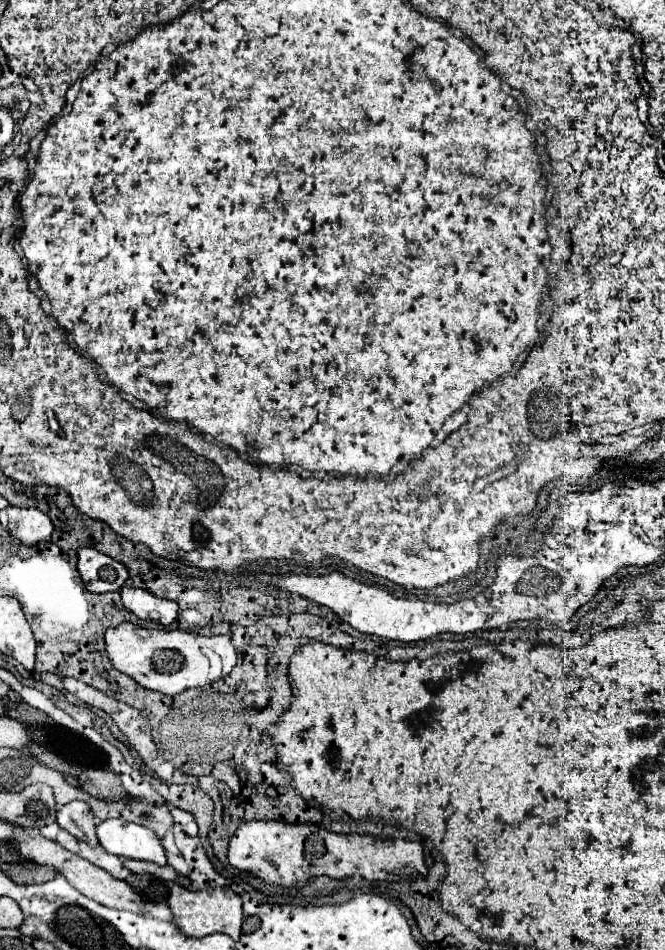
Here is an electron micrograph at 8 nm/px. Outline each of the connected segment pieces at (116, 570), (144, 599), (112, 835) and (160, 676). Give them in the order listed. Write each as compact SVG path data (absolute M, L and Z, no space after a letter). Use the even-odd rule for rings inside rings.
M81 548L79 550L77 570L83 578L85 588L95 594L115 592L129 578L129 572L123 564L97 552L95 548Z
M121 588L123 606L141 620L153 620L169 626L177 618L177 604L171 600L161 600L141 588Z
M121 818L105 820L97 824L97 838L109 854L131 860L149 860L159 866L167 864L161 840L145 826L125 822Z
M123 622L105 632L105 652L113 668L133 678L147 690L175 696L187 688L207 686L227 676L235 662L237 652L229 636L197 636L185 630L157 630Z

